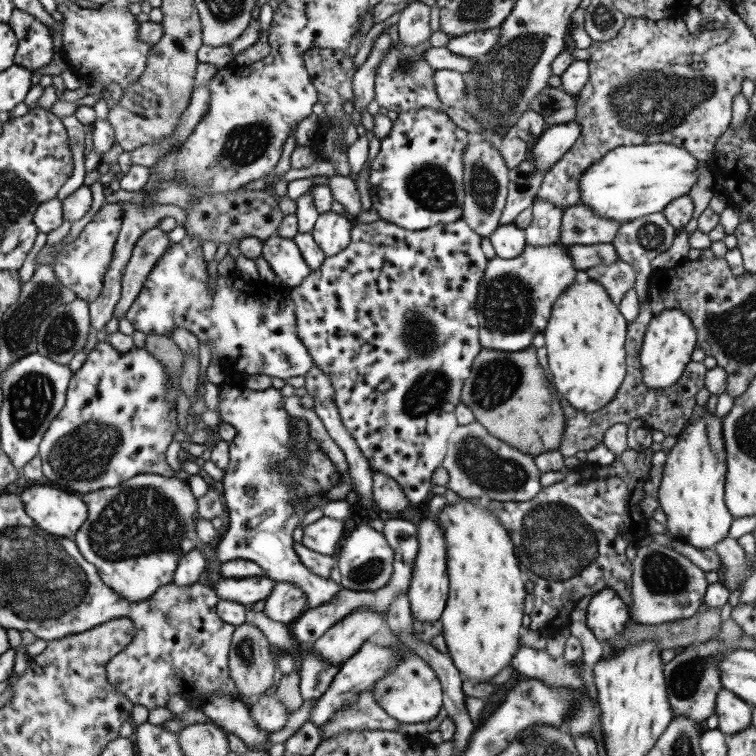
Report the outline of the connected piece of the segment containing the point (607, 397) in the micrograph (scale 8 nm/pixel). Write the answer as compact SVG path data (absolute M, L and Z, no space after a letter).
M586 277L576 278L551 305L551 312L547 325L542 332L544 346L547 348L547 366L552 375L553 388L559 397L565 398L567 403L580 412L593 413L607 405L619 389L625 376L625 337L626 324L607 291L599 282Z

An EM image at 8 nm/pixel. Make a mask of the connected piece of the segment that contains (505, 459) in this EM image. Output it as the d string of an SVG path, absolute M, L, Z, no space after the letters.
M477 422L457 425L447 440L447 451L441 460L441 466L447 471L447 488L450 488L461 499L491 499L499 502L525 502L531 500L541 487L539 486L540 470L535 466L534 458L511 449L507 444L490 436Z

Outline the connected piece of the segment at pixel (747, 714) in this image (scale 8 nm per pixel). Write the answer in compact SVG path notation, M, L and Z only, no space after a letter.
M721 688L715 698L714 713L717 715L717 729L726 736L745 730L751 722L751 706L725 688Z

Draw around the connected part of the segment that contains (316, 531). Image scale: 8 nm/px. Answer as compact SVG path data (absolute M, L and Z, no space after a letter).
M323 516L316 522L302 528L301 544L324 555L333 555L337 542L343 536L343 520Z

